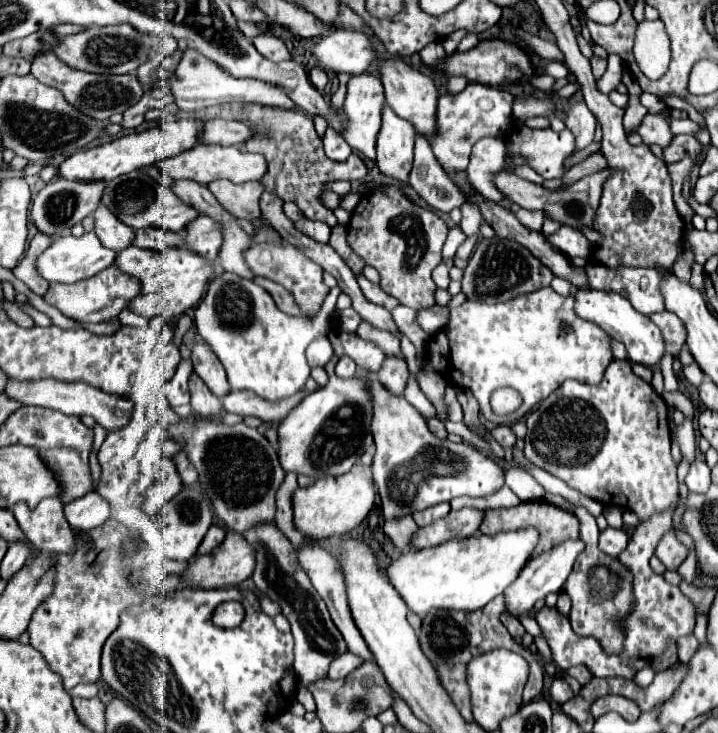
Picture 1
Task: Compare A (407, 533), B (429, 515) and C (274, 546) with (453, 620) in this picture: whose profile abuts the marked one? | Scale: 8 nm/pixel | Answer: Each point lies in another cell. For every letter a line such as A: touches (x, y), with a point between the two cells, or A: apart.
A: apart
B: apart
C: apart

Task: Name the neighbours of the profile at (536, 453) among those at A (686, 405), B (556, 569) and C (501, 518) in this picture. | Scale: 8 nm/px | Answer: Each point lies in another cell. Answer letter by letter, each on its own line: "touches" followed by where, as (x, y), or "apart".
A: touches (664, 401)
B: apart
C: apart

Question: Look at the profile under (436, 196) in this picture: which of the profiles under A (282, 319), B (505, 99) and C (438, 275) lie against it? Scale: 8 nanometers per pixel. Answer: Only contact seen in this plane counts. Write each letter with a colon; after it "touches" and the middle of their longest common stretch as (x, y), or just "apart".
A: apart
B: touches (435, 157)
C: apart

